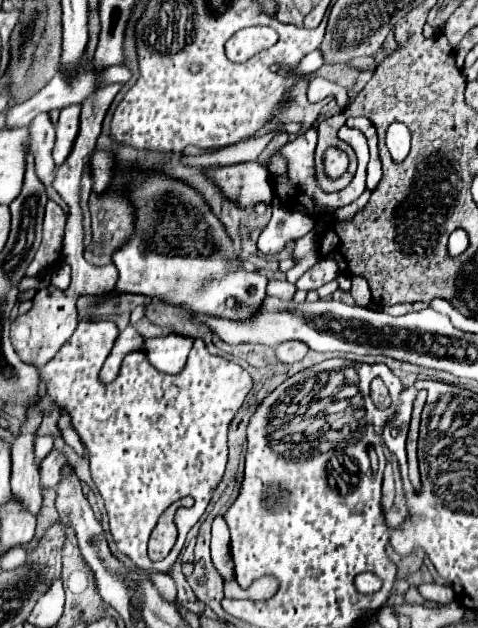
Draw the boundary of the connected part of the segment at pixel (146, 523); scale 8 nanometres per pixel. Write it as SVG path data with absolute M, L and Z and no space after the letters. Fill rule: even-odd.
M80 321L60 353L42 367L40 379L46 383L50 399L70 413L72 425L88 451L92 479L104 497L118 549L142 569L168 573L188 531L204 514L216 483L224 475L228 427L252 389L252 377L240 365L210 355L204 341L196 339L180 375L156 371L142 351L134 351L124 357L118 377L102 385L98 371L116 337L118 327L112 321ZM184 495L194 497L194 505L176 513L176 545L170 555L152 561L146 555L148 537L160 513Z

